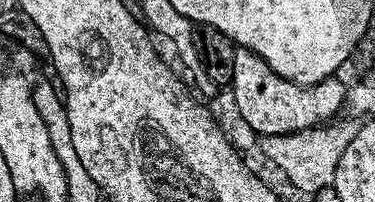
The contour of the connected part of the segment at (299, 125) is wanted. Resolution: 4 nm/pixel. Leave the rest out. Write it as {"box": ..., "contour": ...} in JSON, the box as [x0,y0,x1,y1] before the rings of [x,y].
{"box":[231,47,347,137],"contour":[[[235,47],[235,70],[231,94],[243,122],[258,137],[286,136],[292,132],[303,132],[332,121],[340,108],[347,104],[347,85],[338,75],[328,76],[323,82],[296,84],[283,78],[277,68],[267,66],[251,50]]]}

